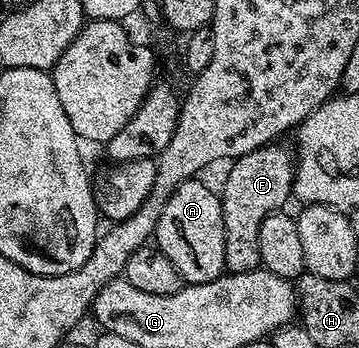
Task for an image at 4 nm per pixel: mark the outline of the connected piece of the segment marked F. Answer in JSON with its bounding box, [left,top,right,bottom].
[220,145,296,273]

